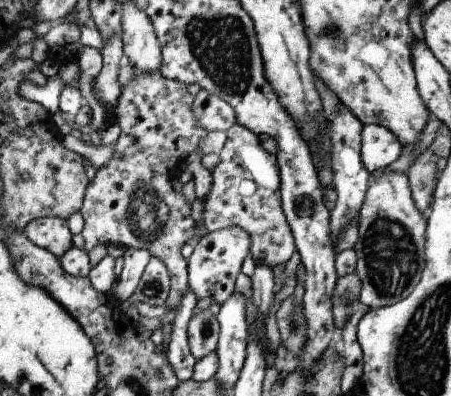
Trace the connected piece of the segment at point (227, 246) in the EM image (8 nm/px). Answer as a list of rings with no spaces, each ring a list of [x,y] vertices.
[[[231,227],[209,233],[201,238],[194,253],[189,258],[190,287],[197,293],[199,298],[212,298],[212,302],[222,306],[236,294],[236,284],[243,262],[252,252],[253,239],[244,228]]]

